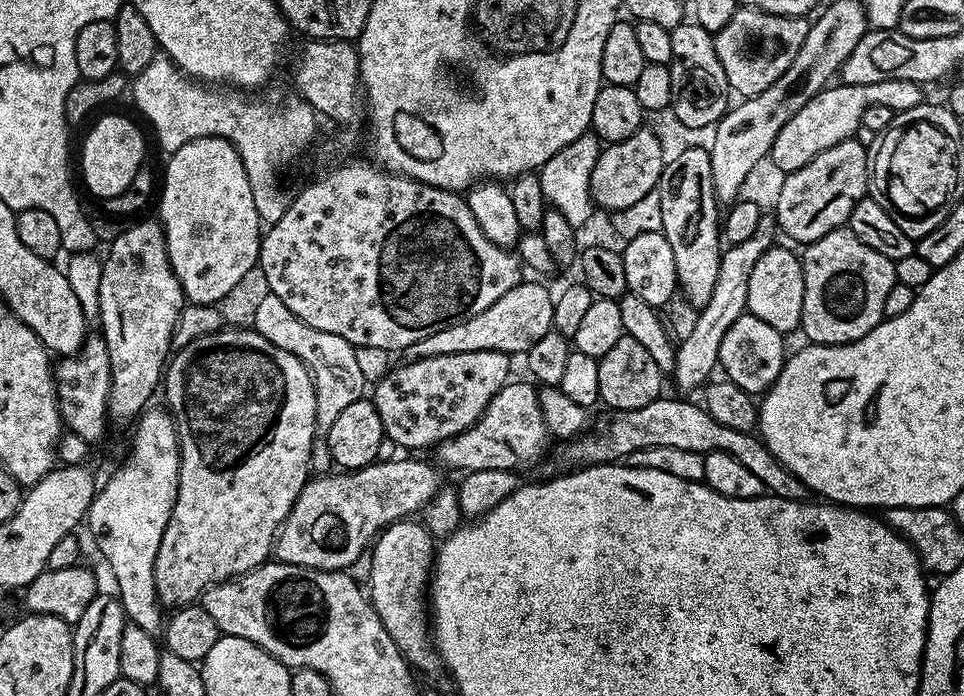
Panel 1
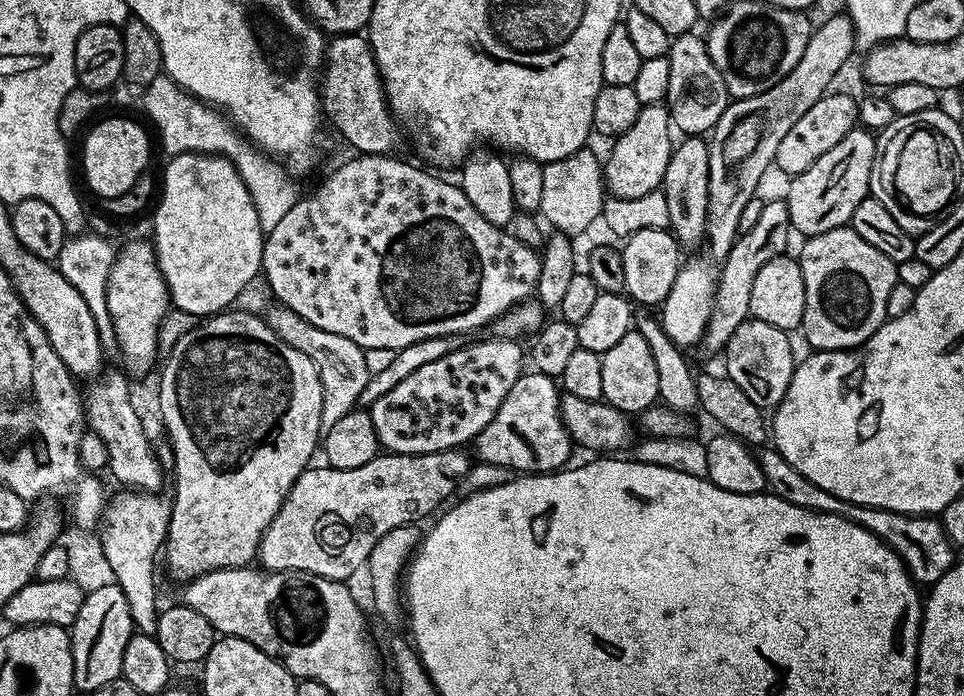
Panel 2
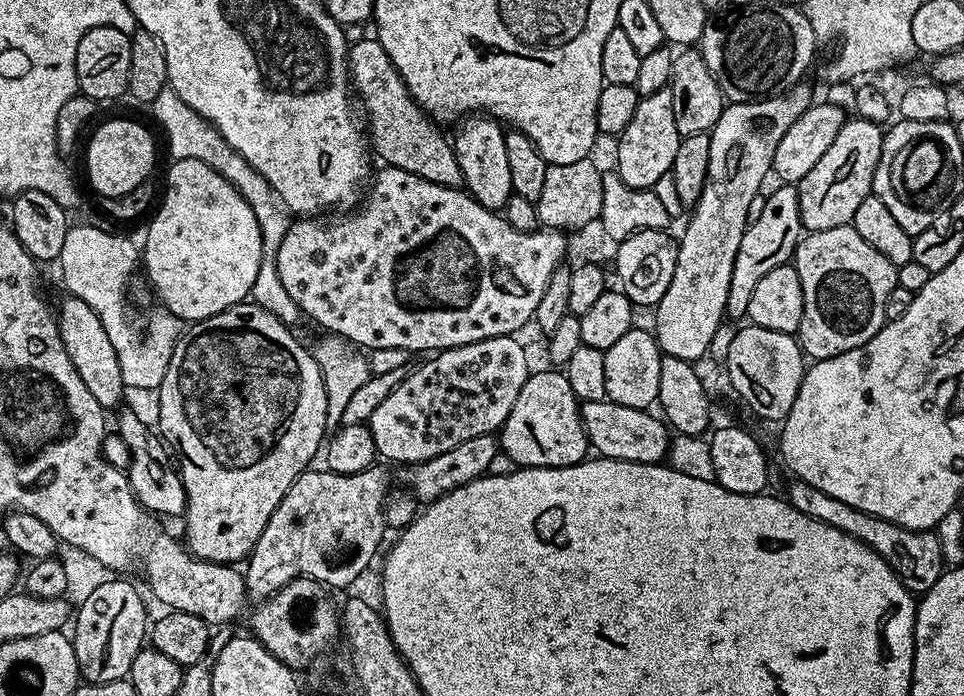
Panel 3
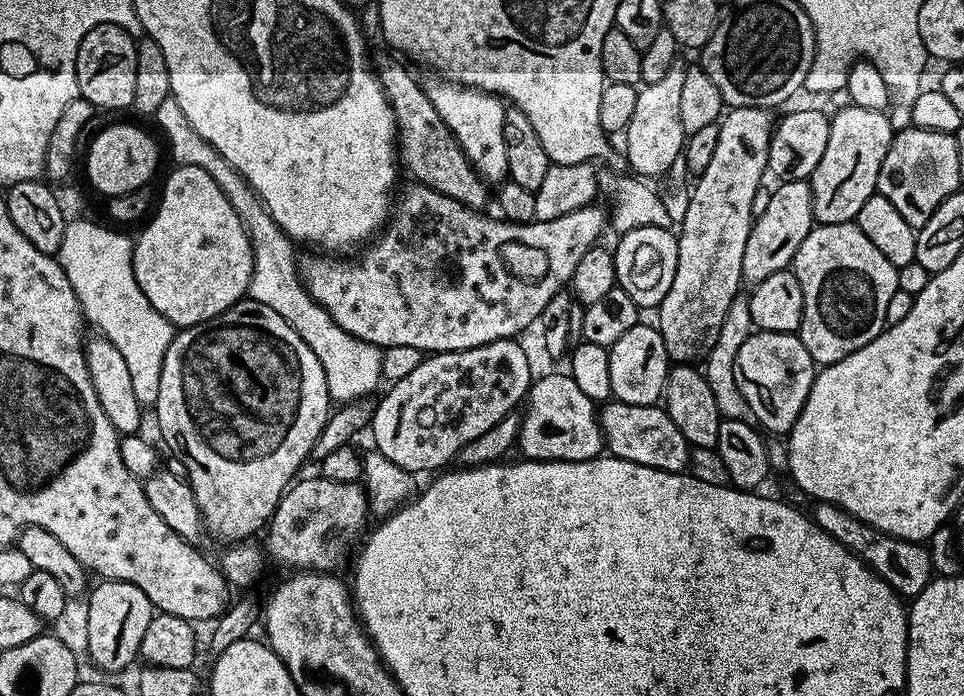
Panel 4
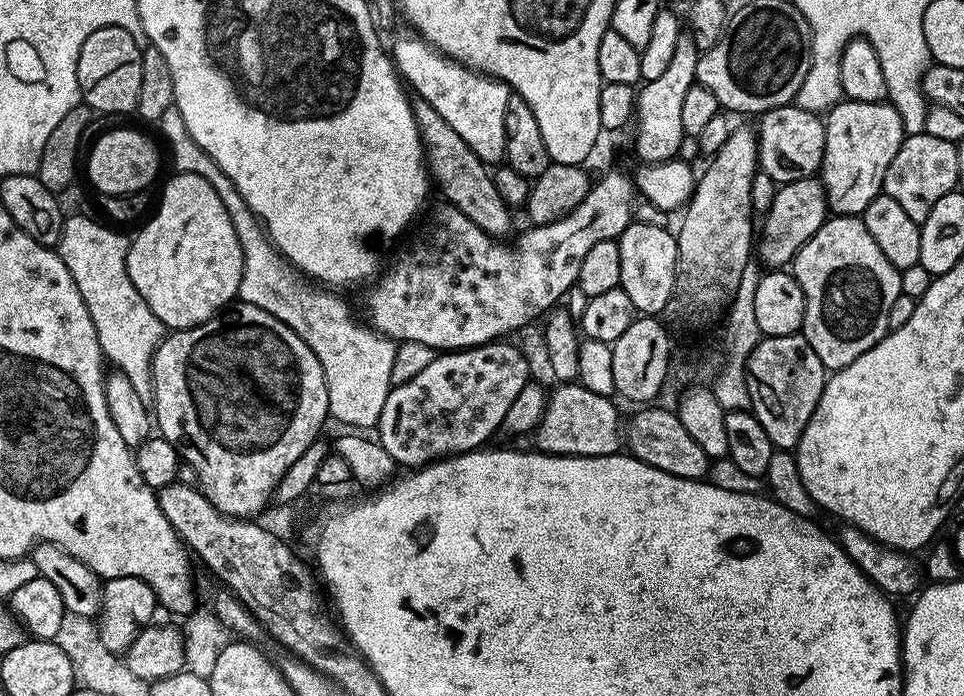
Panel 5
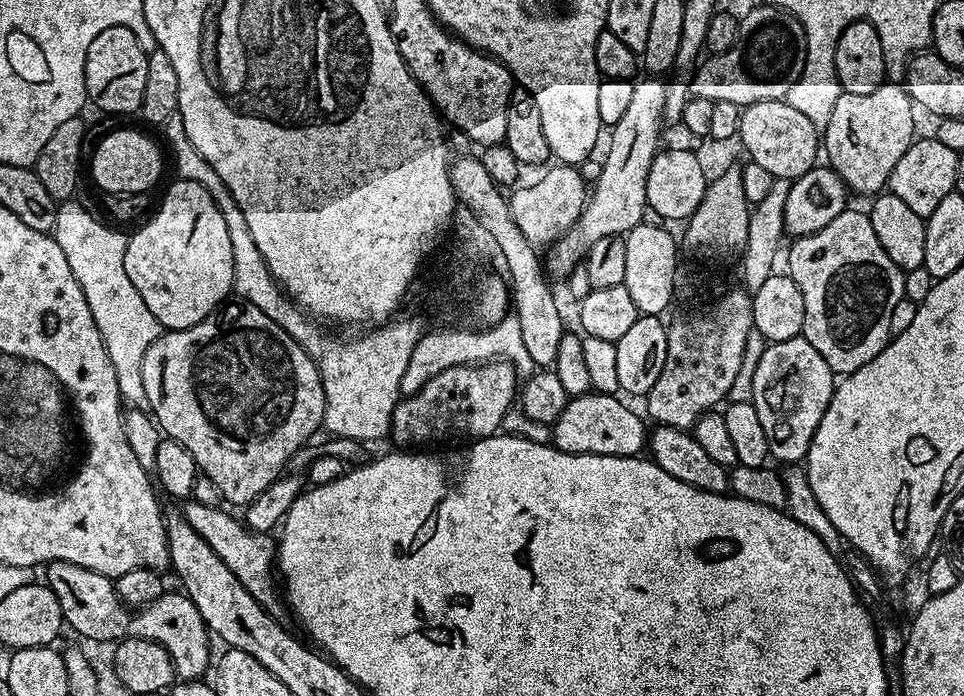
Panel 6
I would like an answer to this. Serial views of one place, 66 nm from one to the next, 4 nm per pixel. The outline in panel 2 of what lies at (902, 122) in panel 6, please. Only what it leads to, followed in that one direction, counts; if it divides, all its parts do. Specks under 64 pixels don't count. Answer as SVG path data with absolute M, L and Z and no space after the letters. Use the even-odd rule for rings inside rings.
M863 126L852 128L850 134L834 146L834 150L826 150L814 166L791 177L789 184L792 185L786 193L789 225L795 231L797 228L804 238L845 227L851 221L854 210L858 210L858 202L870 194L872 167L876 164L877 155L877 137Z

